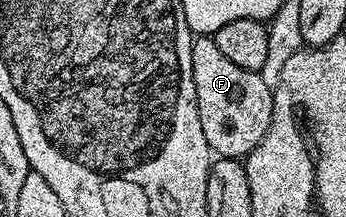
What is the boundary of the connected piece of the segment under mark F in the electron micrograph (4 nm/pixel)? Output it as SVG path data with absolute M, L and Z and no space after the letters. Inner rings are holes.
M195 38L192 45L192 81L196 85L196 105L200 113L200 129L204 129L204 141L208 141L211 152L223 159L242 159L268 133L268 125L272 121L272 105L274 92L257 71L240 69L216 49L213 38Z

